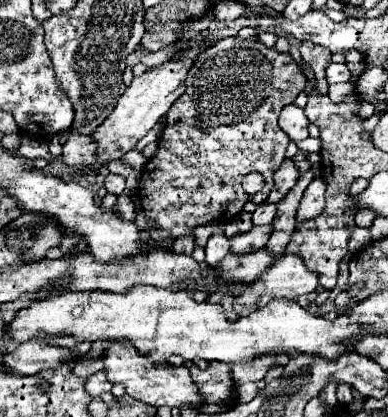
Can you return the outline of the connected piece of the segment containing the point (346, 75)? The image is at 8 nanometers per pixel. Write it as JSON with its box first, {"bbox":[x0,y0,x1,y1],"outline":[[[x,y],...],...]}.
{"bbox":[327,63,351,83],"outline":[[[331,63],[331,67],[327,69],[327,81],[329,83],[341,83],[341,81],[349,81],[351,73],[347,69],[347,65],[339,65],[339,63]]]}

